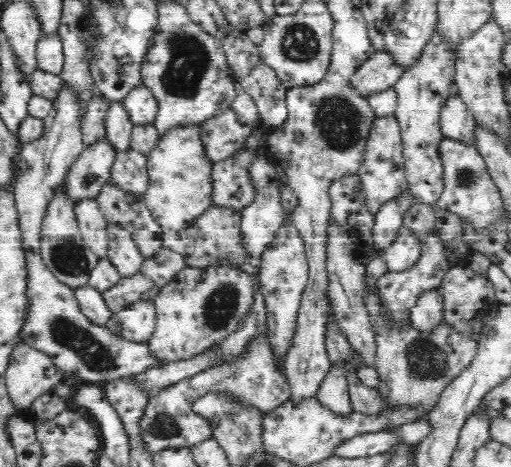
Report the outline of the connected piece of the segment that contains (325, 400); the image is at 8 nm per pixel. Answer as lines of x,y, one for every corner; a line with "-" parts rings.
339,361
332,365
316,398
335,415
349,415
354,409
350,401
349,382
346,373
352,368
350,361

